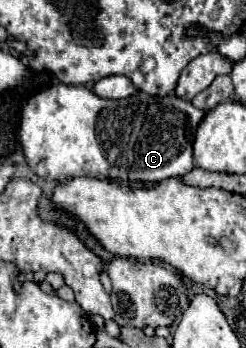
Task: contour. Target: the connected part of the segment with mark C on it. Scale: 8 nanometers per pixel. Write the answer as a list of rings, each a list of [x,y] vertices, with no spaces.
[[[55,84],[25,102],[21,108],[17,136],[29,168],[45,180],[61,182],[77,176],[89,176],[119,182],[159,182],[169,176],[185,176],[193,170],[193,140],[203,114],[203,110],[177,98],[175,94],[149,96],[139,92],[137,96],[107,100],[95,96],[87,86]]]

